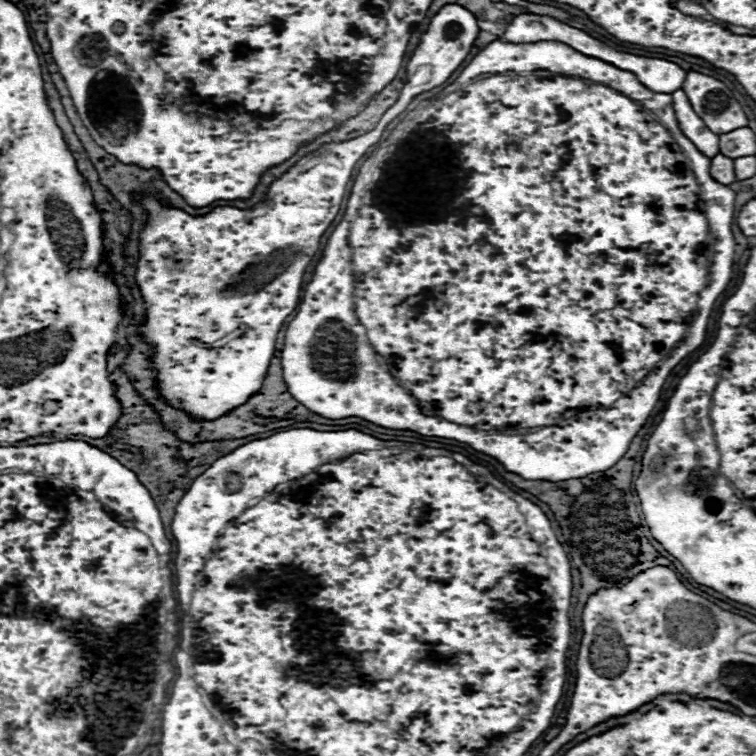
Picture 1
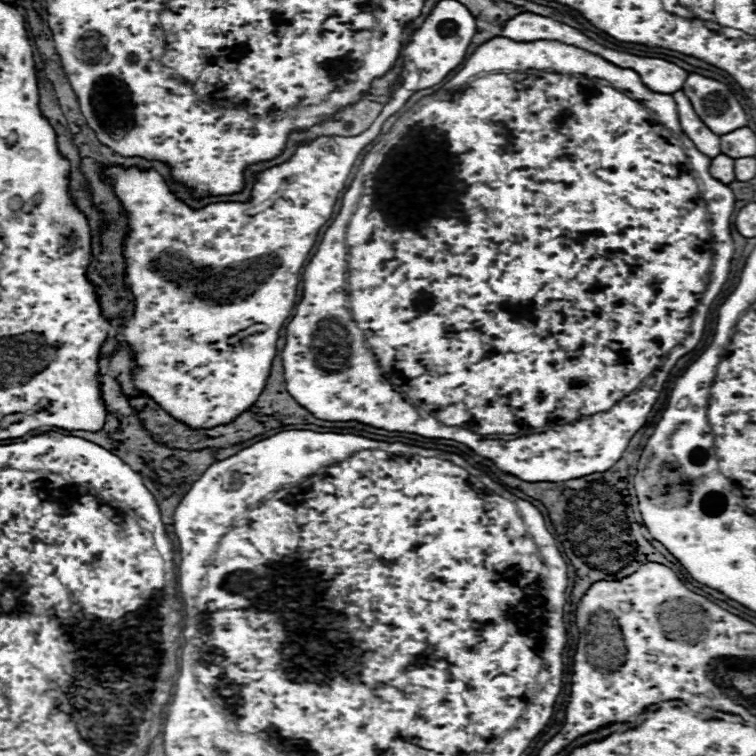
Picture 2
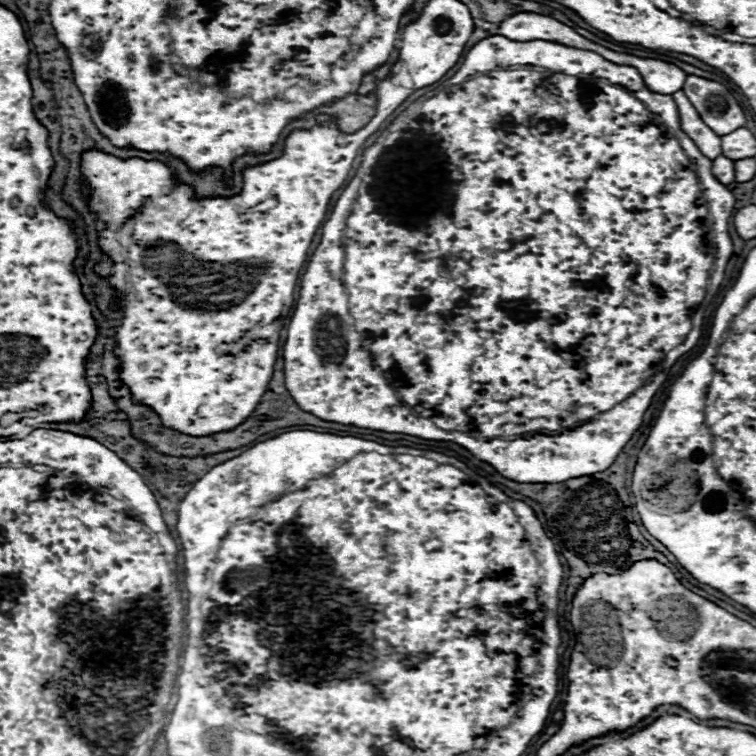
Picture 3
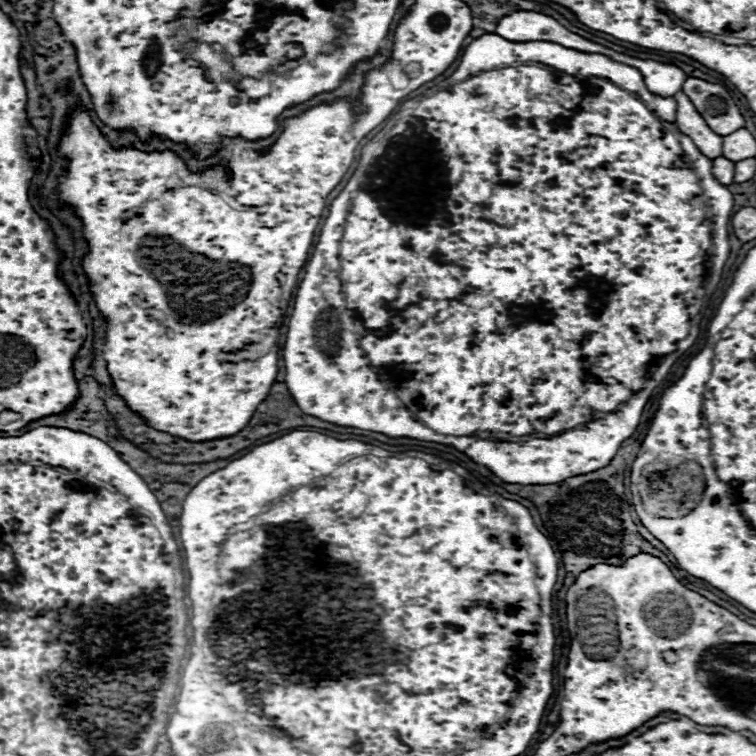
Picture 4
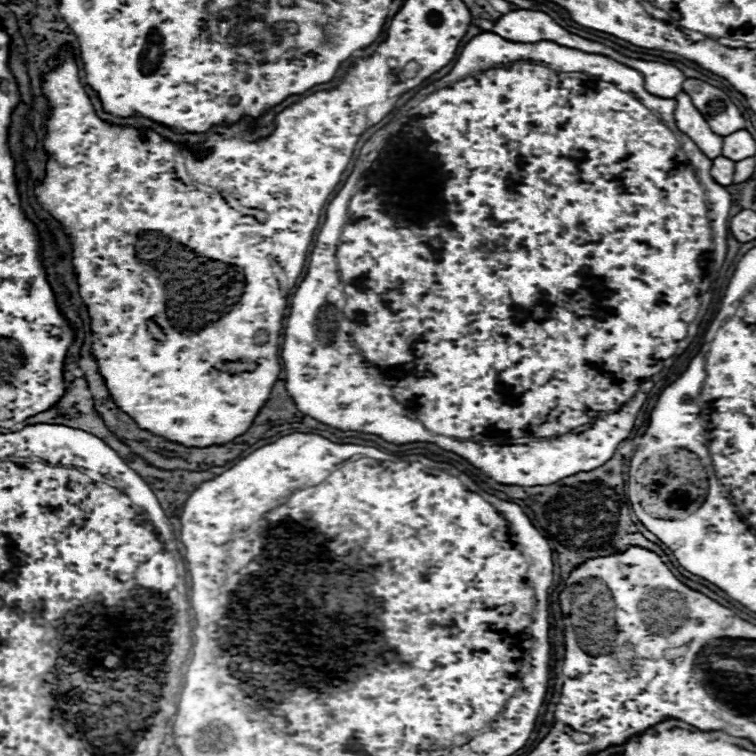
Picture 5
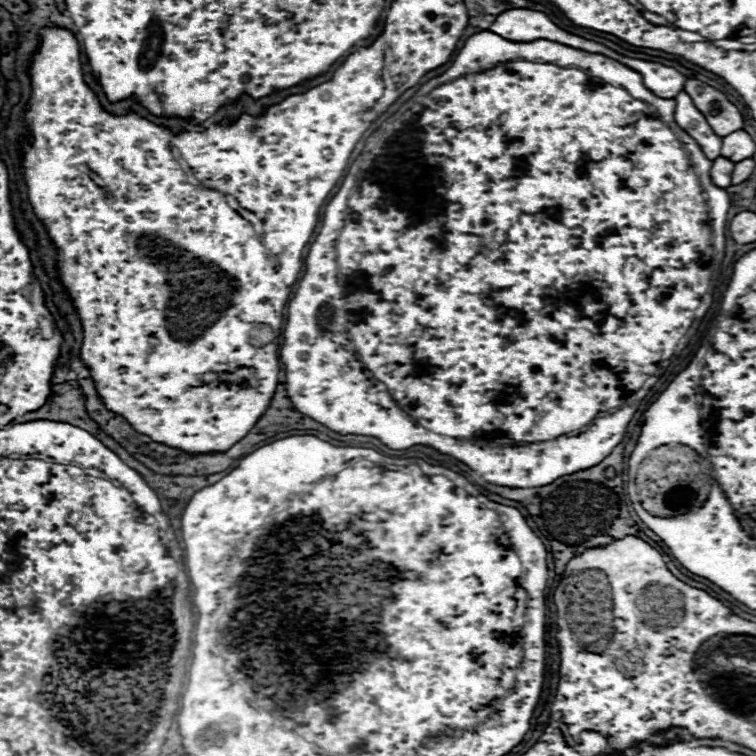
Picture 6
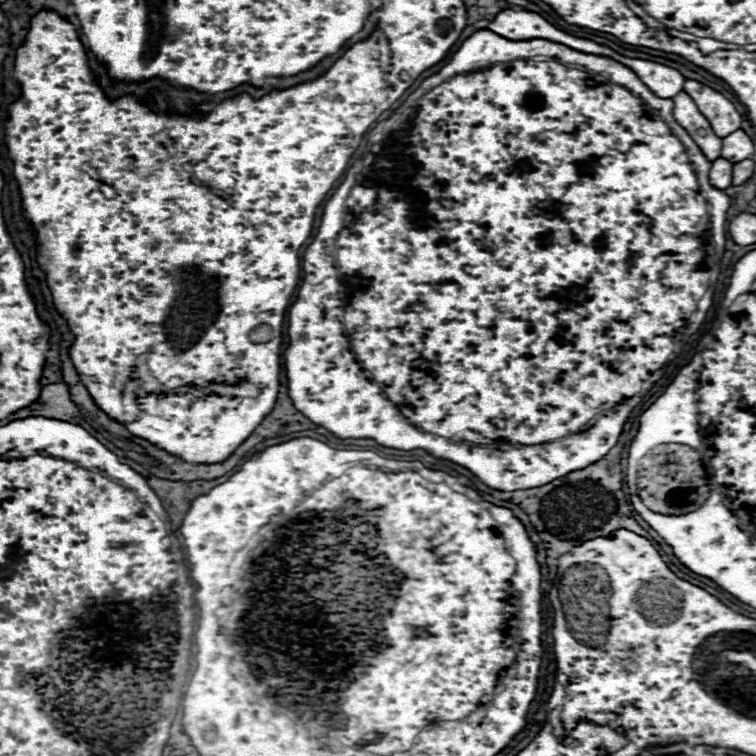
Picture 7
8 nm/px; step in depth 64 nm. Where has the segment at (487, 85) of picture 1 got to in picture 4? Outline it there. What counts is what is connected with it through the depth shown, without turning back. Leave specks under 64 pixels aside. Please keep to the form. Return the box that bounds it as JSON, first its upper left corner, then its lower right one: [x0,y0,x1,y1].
[282,34,734,484]

